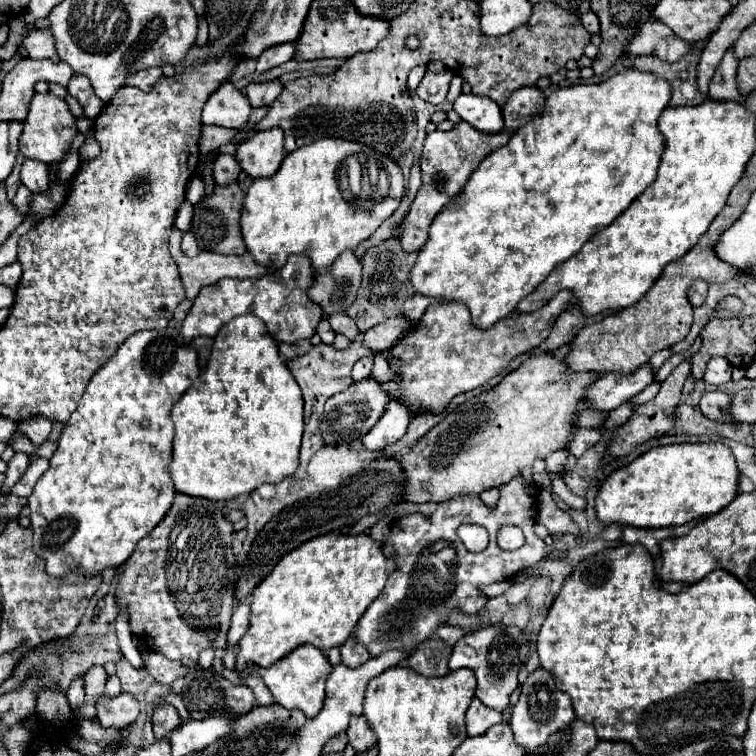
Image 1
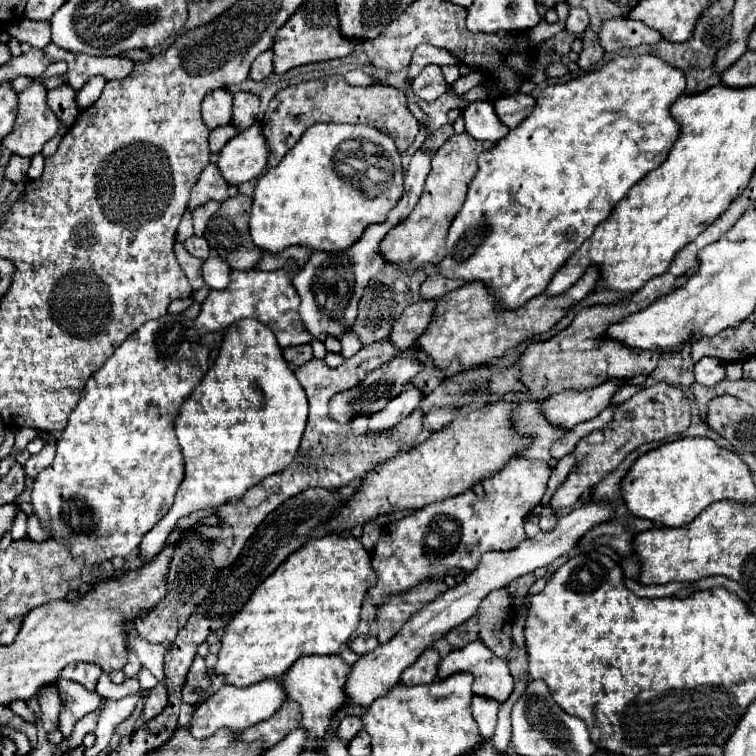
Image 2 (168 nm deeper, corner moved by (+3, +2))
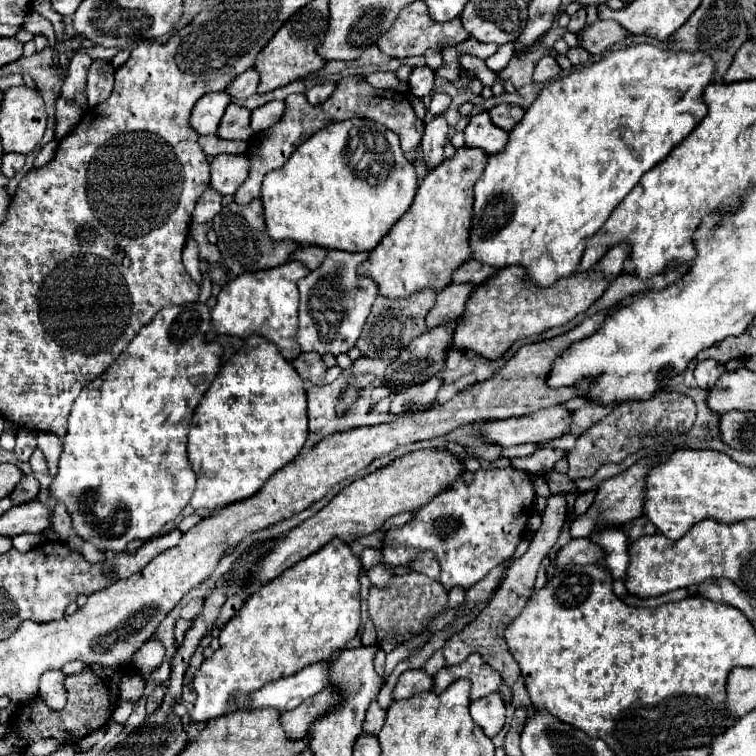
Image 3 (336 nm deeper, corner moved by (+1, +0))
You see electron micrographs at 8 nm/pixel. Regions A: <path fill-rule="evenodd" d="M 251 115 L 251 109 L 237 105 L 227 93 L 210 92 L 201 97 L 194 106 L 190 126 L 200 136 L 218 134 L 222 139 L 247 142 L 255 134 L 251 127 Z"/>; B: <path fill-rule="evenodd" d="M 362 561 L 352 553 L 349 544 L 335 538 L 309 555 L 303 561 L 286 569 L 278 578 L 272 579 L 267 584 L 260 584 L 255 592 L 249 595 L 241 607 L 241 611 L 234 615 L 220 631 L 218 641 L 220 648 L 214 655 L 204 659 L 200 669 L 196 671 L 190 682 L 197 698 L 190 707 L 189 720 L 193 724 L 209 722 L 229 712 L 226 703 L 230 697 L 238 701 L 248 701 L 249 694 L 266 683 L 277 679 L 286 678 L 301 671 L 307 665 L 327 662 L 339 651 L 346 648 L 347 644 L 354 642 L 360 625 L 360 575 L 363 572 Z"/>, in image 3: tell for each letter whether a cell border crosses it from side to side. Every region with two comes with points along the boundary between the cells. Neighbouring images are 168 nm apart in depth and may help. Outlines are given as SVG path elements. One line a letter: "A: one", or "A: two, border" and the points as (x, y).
A: two, border (233, 101), (225, 108), (219, 121), (217, 133)
B: one

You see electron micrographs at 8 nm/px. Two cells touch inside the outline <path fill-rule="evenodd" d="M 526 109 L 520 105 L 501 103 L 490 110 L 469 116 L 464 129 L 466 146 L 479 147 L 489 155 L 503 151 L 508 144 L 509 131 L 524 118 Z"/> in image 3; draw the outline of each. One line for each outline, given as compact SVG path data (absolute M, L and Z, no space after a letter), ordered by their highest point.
M501 103L489 110L490 119L495 126L501 127L506 132L512 131L524 118L526 109L520 105Z
M489 110L469 116L469 119L463 131L466 146L479 147L489 155L495 155L505 149L509 140L509 132L494 125L490 119Z

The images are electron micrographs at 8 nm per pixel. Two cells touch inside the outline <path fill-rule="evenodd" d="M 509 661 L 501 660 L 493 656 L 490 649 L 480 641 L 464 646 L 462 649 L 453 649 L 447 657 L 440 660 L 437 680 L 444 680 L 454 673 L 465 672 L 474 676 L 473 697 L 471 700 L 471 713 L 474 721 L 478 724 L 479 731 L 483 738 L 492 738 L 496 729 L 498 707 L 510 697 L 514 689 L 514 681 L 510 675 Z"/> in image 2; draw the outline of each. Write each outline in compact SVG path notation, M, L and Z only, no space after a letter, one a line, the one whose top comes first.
M474 641L472 644L464 646L462 649L453 649L448 653L447 657L440 660L437 680L444 680L454 673L465 672L474 676L473 695L481 695L492 700L503 703L510 697L514 689L514 681L510 675L509 661L501 660L499 657L493 656L490 649L480 641Z
M473 695L471 700L471 713L474 716L474 721L478 724L483 738L492 738L492 735L494 735L500 704L500 702L488 697Z

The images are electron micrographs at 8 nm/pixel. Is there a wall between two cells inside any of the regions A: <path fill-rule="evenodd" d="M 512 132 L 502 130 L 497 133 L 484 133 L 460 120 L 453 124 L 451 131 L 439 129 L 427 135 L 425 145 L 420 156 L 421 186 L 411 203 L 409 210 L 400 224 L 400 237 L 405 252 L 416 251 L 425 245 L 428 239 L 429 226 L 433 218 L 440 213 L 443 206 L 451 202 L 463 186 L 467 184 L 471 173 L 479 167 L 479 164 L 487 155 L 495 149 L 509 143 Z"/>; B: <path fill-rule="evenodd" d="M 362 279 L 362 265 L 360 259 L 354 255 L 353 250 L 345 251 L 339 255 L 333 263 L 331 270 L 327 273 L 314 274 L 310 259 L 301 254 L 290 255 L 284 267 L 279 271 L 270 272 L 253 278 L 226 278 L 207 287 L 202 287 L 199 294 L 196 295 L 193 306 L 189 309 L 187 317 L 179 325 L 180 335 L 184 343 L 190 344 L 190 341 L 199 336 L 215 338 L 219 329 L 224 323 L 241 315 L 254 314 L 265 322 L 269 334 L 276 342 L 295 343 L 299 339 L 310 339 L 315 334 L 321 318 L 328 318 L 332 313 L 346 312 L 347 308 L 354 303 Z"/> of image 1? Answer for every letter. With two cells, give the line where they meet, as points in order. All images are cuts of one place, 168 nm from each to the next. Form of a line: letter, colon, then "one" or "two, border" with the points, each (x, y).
A: one
B: two, border (314, 274), (307, 293), (322, 306), (324, 317)

